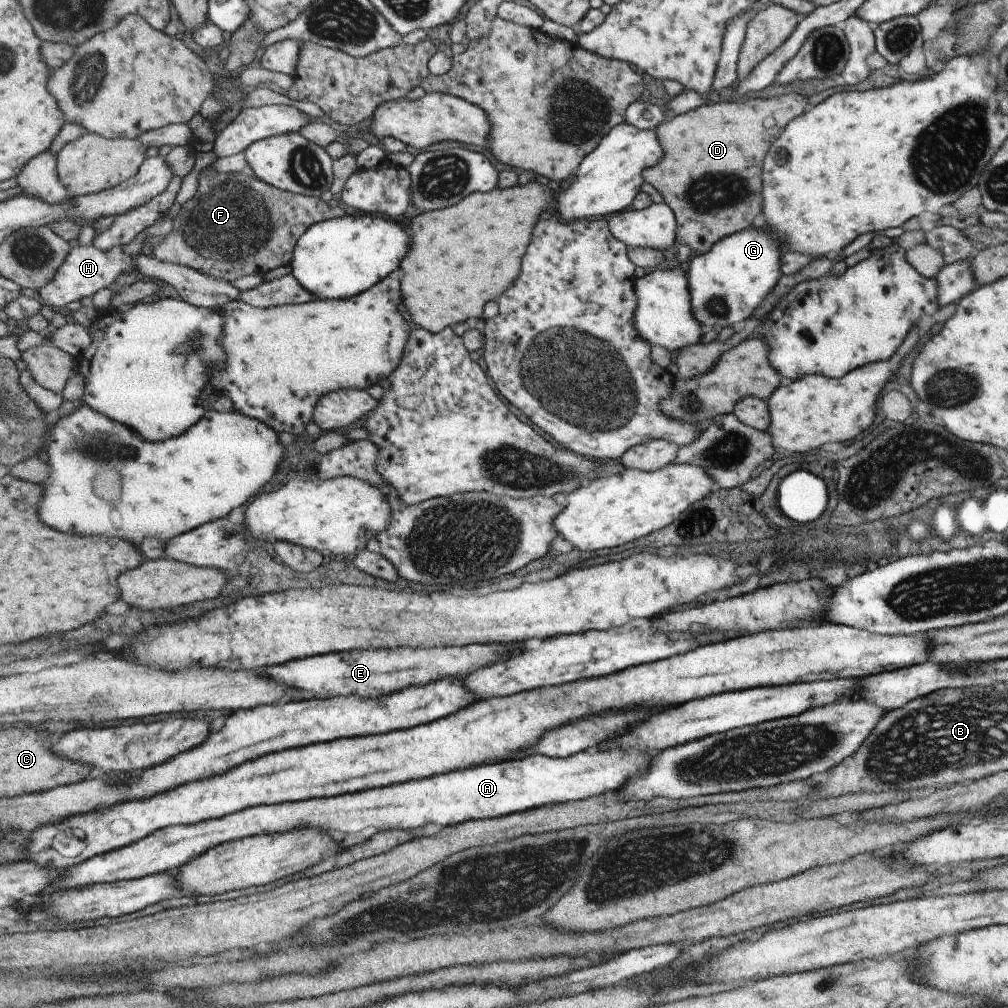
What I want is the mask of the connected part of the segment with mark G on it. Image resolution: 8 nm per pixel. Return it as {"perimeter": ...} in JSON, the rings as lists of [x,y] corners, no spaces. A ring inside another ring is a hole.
{"perimeter":[[[756,224],[721,238],[703,254],[689,258],[686,272],[691,312],[705,330],[713,326],[736,326],[749,317],[773,290],[782,274],[779,271],[780,242]]]}

